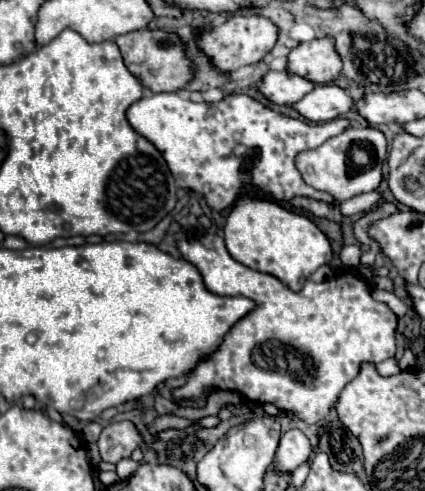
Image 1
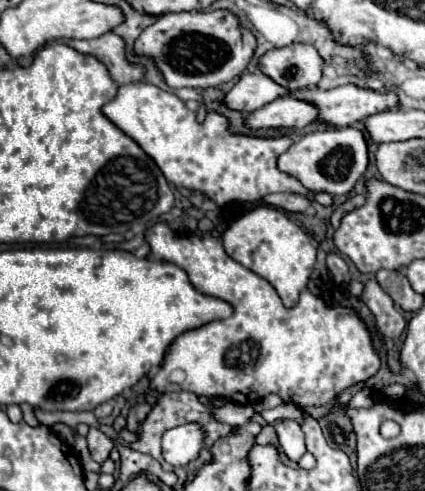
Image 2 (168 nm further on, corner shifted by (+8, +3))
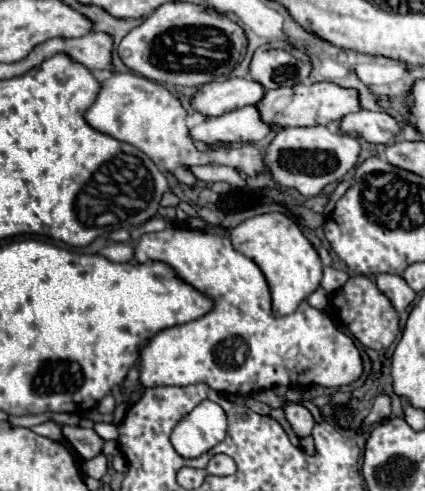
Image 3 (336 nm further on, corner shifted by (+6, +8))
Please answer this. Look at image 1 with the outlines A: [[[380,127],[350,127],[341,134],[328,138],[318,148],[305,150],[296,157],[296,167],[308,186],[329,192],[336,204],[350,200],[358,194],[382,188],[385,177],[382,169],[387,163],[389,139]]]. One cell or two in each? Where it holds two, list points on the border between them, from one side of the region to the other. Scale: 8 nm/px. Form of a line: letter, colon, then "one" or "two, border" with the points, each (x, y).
A: one

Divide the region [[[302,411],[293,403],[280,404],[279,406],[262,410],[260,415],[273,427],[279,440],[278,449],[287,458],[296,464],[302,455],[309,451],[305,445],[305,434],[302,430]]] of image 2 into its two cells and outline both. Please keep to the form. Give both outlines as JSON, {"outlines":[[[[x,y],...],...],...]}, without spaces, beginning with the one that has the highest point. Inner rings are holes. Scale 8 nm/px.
{"outlines":[[[[283,402],[283,404],[280,404],[275,408],[262,410],[260,415],[269,425],[274,424],[275,421],[279,421],[280,419],[294,419],[294,421],[301,426],[302,411],[303,409],[300,409],[300,407],[293,403]]],[[[280,419],[273,424],[279,440],[278,449],[296,464],[302,455],[309,451],[305,445],[305,434],[302,427],[294,419]]]]}

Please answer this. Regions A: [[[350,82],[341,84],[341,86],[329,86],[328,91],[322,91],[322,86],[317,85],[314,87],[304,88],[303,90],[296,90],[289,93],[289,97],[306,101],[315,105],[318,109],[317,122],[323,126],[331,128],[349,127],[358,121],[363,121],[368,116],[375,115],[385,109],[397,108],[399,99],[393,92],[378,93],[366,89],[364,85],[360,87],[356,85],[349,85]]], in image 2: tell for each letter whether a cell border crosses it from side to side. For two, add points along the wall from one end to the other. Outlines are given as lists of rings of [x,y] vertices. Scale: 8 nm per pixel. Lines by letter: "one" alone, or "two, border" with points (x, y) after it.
A: one

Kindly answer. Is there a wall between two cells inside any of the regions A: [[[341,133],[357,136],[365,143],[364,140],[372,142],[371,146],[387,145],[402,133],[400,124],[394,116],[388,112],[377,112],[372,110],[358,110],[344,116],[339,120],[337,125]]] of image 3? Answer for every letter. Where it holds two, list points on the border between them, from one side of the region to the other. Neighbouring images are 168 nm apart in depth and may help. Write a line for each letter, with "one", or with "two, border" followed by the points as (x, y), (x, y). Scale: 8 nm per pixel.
A: one

